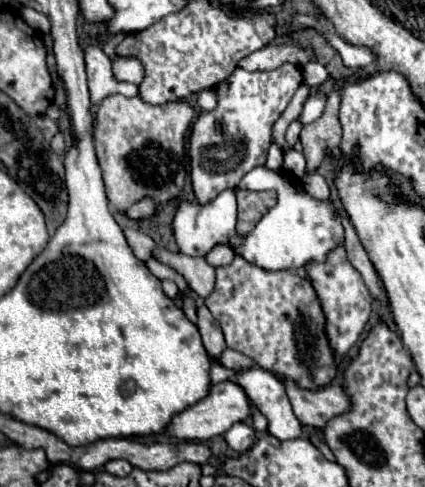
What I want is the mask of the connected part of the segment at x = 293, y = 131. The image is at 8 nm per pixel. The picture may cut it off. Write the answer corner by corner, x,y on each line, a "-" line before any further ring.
299,118
297,120
293,120
291,124
289,124
289,128
287,128
287,144
285,144
285,152
289,150
289,148
293,148
293,144
299,140
299,132
301,132
301,128
303,128
303,124
299,122

